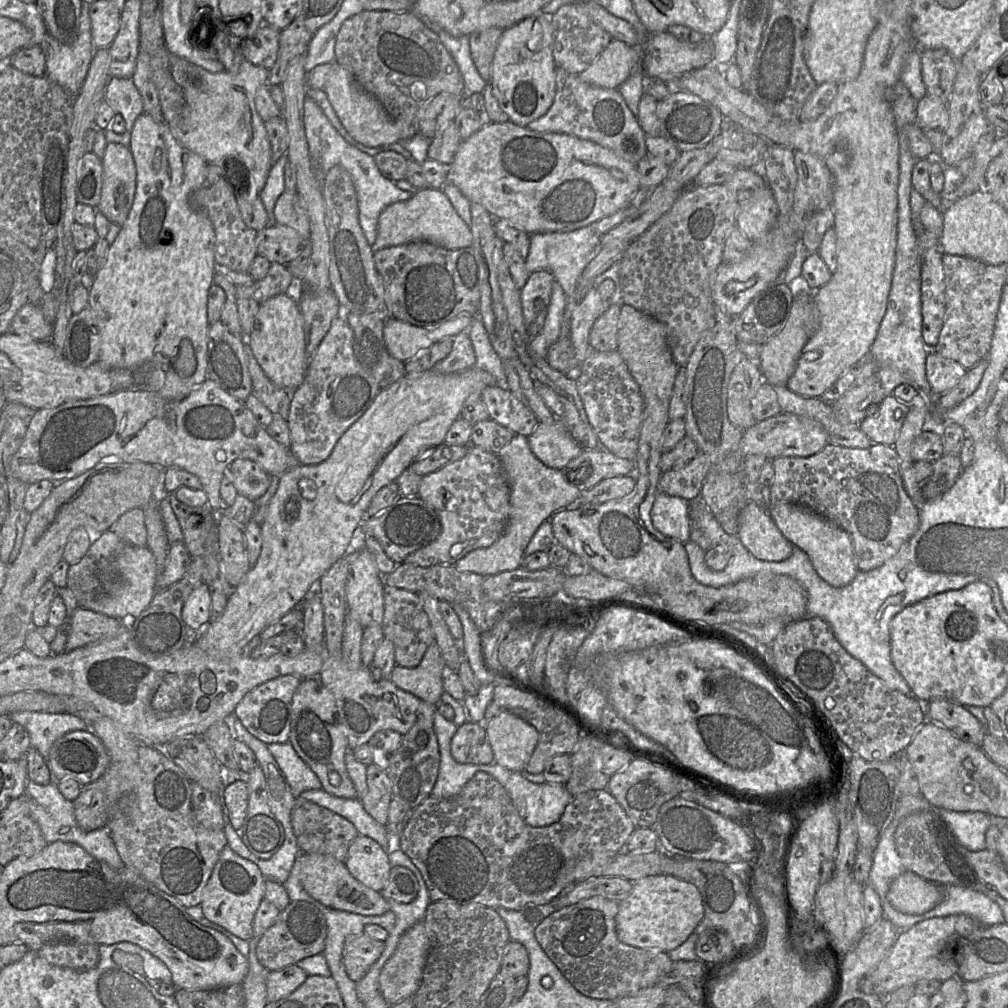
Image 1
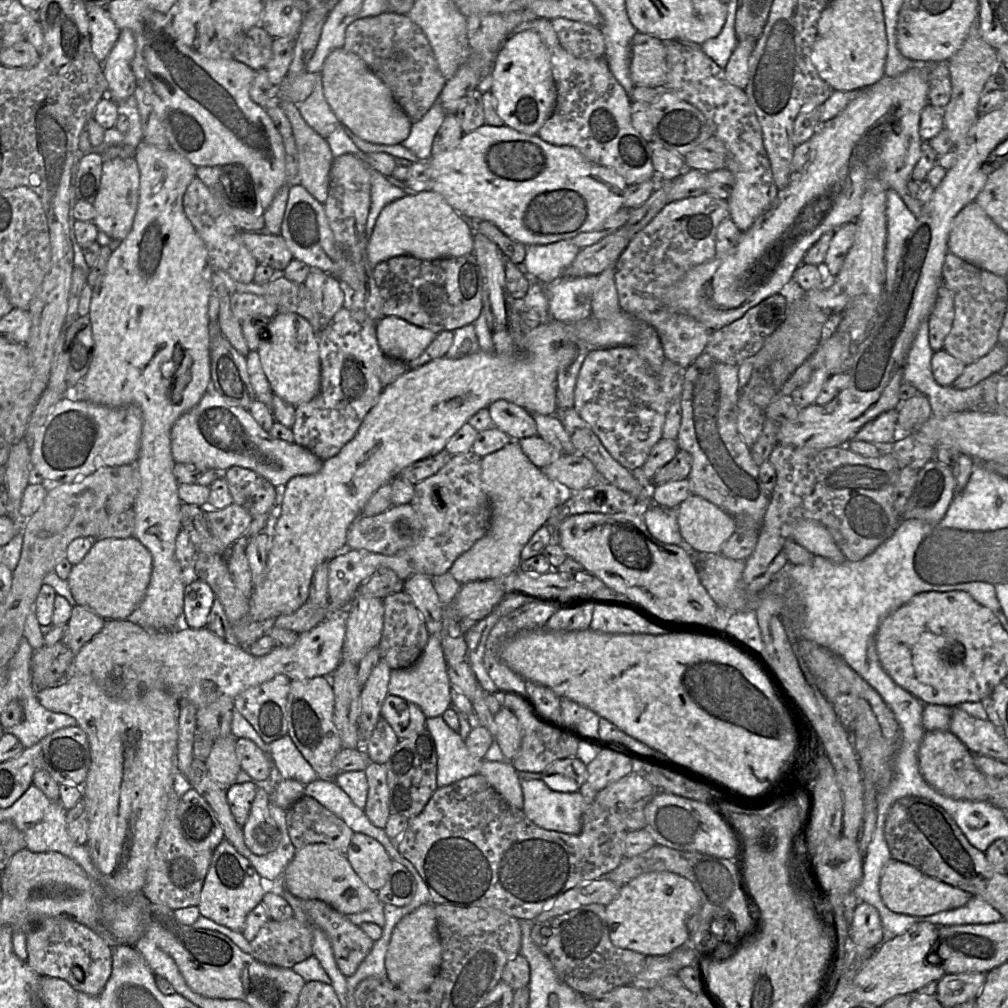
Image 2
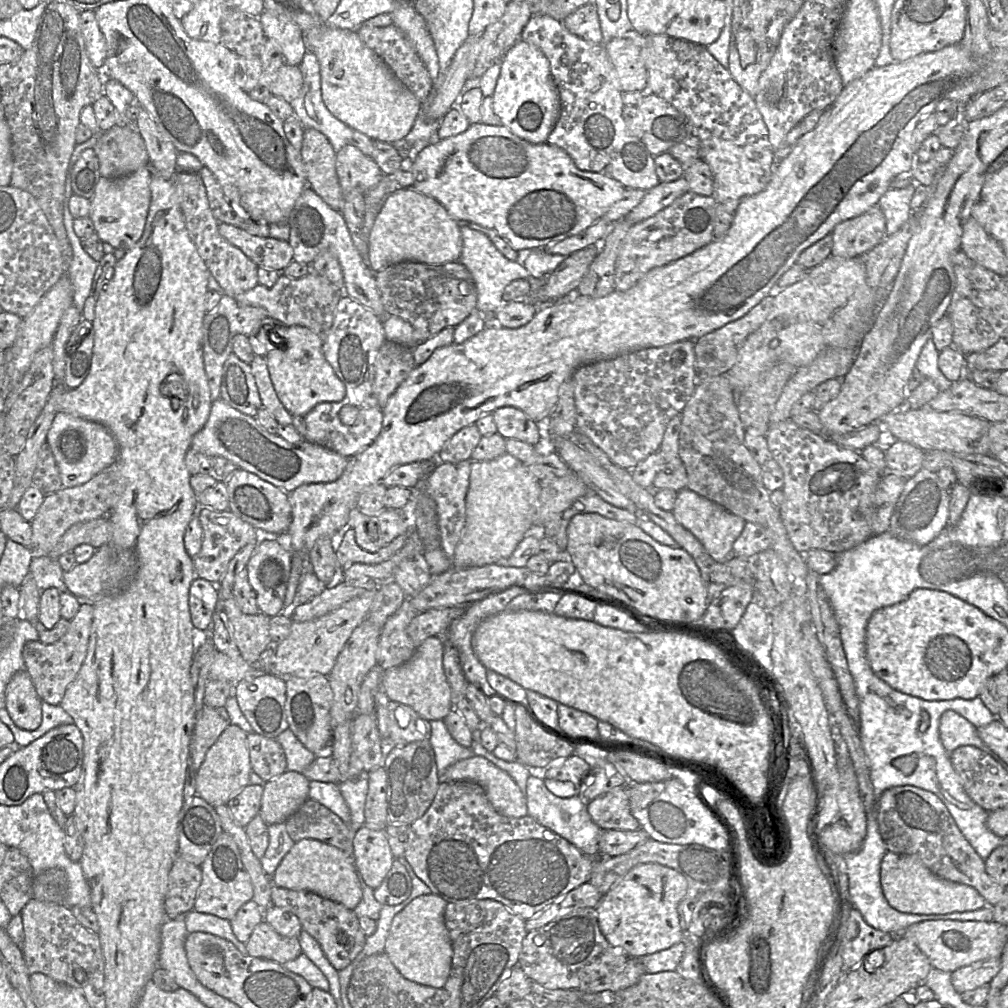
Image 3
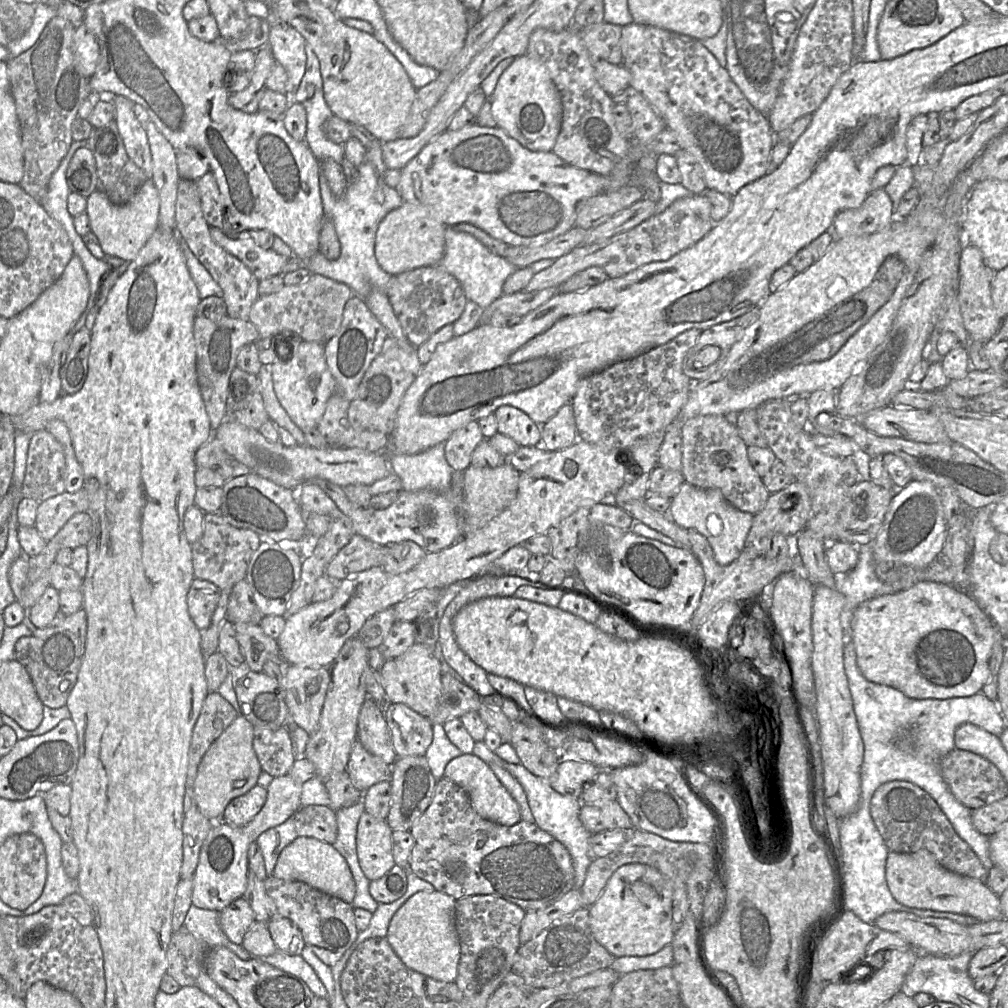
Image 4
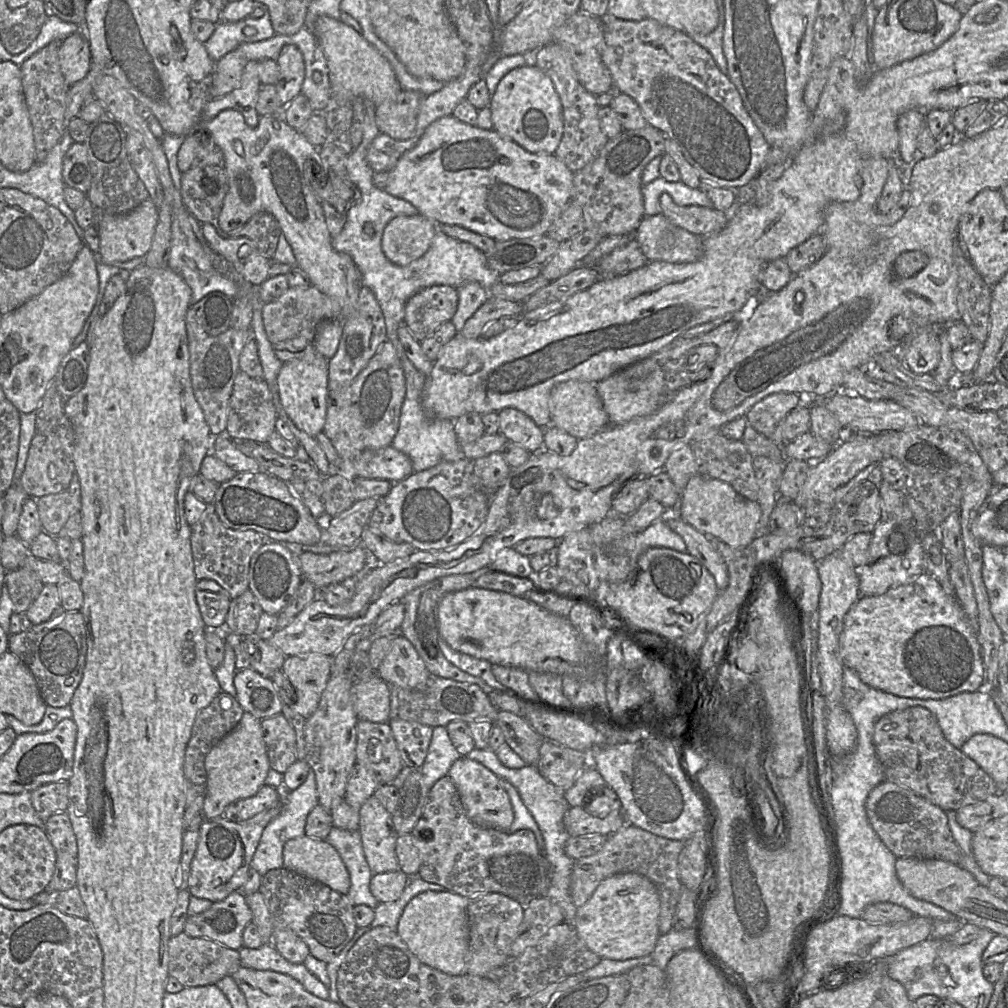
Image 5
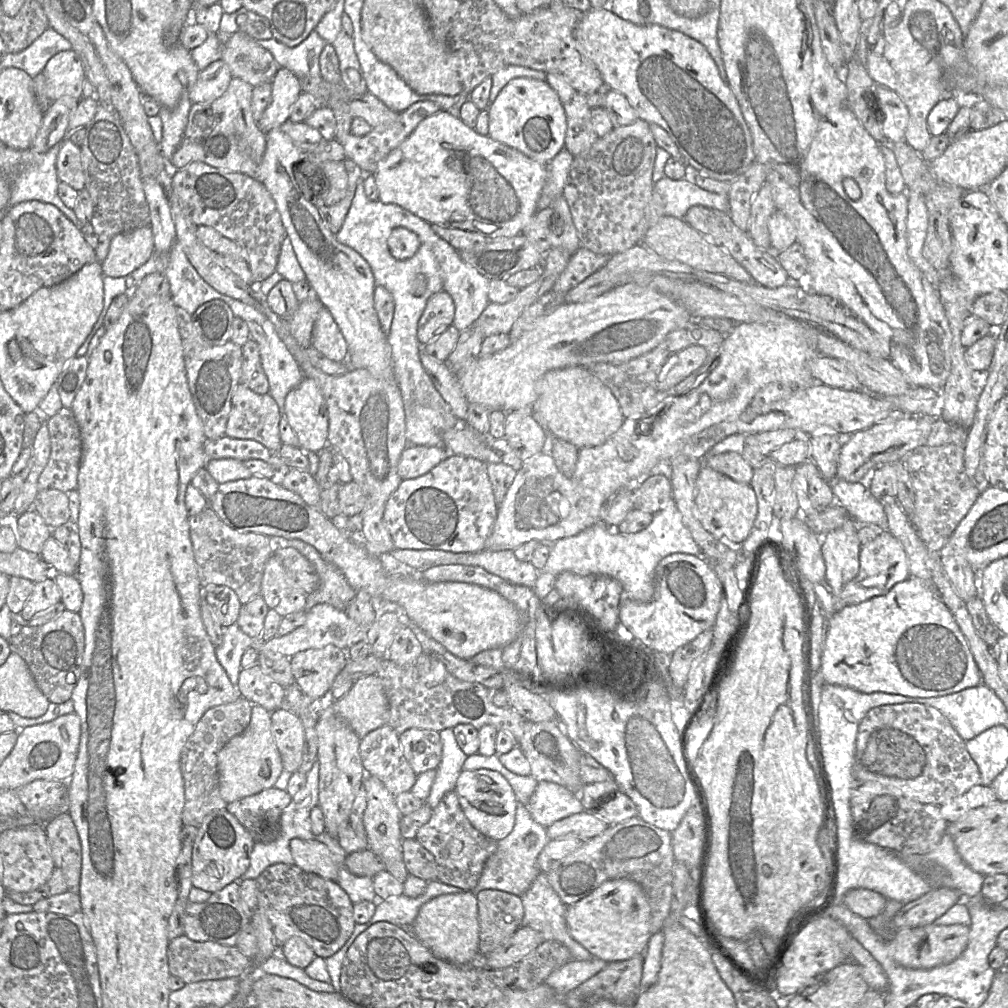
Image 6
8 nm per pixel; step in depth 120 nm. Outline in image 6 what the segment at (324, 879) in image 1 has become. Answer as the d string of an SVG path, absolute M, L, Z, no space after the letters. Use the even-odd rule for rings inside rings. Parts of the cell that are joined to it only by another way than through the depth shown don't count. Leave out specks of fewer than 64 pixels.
M293 838L290 840L289 848L297 867L327 880L337 880L338 866L325 844L315 839Z

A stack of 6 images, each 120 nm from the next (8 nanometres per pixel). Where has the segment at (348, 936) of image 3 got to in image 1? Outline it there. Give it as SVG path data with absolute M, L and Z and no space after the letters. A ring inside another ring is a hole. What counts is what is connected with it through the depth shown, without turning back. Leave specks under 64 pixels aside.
M365 933L349 936L343 950L343 963L349 978L358 982L384 951L385 943Z

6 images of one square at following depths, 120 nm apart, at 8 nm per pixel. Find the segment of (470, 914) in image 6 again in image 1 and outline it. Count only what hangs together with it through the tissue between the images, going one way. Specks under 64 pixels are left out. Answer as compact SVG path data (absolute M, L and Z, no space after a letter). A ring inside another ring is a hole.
M419 921L402 934L379 975L379 990L389 1005L416 994L428 951L428 935Z

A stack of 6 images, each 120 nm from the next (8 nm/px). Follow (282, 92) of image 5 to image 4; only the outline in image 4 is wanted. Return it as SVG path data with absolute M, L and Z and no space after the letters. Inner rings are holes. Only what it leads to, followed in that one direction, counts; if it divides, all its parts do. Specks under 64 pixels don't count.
M272 23L267 44L276 60L286 70L287 95L293 94L306 69L306 41L294 28L282 23Z

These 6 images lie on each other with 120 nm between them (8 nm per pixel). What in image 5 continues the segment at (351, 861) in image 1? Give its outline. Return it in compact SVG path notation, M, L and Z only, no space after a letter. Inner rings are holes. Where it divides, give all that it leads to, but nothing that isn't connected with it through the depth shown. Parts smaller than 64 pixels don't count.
M373 795L360 807L359 832L372 875L399 869L395 853L398 834L392 815Z

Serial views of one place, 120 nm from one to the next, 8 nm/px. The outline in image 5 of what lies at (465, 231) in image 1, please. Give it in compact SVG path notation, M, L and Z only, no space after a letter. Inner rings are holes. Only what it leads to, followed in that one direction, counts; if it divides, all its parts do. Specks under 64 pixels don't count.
M421 214L396 216L384 228L382 251L393 264L407 266L426 253L435 230L436 223Z

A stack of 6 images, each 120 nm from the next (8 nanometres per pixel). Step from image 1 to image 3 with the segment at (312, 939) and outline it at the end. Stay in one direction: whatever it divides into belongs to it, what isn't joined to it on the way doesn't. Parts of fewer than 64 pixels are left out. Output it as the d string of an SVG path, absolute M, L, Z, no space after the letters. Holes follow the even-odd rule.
M268 923L257 924L245 943L248 956L284 964L302 954L299 939L278 934Z

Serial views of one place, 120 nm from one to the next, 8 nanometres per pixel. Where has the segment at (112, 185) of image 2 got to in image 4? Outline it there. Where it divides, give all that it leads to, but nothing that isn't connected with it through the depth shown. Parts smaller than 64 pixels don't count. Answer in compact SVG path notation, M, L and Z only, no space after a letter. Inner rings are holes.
M148 178L125 205L113 204L106 194L98 189L87 201L86 212L91 231L98 237L106 256L118 256L126 262L133 261L159 227L159 193L152 178Z

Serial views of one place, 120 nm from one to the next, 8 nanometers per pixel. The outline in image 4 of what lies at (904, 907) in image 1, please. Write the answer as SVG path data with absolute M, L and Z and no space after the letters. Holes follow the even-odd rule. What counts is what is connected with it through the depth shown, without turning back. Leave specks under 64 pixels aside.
M926 849L912 853L889 851L885 878L894 899L904 906L969 915L979 922L1004 919L999 896L986 882L945 869Z

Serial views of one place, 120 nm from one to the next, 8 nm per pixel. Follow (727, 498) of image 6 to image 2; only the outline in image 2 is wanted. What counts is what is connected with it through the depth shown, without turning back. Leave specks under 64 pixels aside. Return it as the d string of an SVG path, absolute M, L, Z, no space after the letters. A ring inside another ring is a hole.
M691 495L675 509L681 536L696 552L720 553L723 544L736 532L734 518L709 501Z

